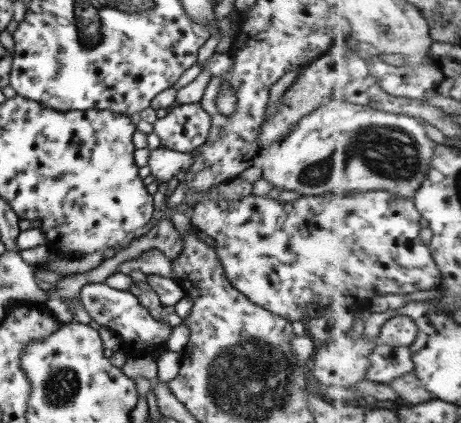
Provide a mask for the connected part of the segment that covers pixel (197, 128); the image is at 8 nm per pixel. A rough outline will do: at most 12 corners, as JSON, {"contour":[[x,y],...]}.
{"contour":[[201,102],[172,106],[156,120],[161,146],[190,153],[206,143]]}

